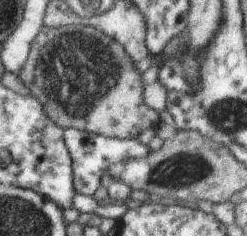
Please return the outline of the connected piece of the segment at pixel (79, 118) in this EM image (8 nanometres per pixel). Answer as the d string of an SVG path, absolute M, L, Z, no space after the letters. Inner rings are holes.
M84 22L73 25L62 26L59 28L44 27L33 40L28 59L25 61L21 70L20 79L23 84L30 89L30 92L36 97L43 106L46 116L57 126L64 130L70 127L83 131L91 131L98 135L108 136L113 132L113 136L117 134L117 124L125 126L129 122L129 126L135 122L135 114L137 114L137 131L139 126L145 126L145 129L159 126L160 112L150 107L146 107L143 102L143 80L141 80L139 70L135 70L135 63L127 56L127 52L121 44L113 40L110 36L103 34L97 28ZM117 80L117 88L123 90L119 94L115 94L117 88L113 88L113 102L99 102L101 96L105 96L105 92L109 92L109 88L113 86L113 82Z

